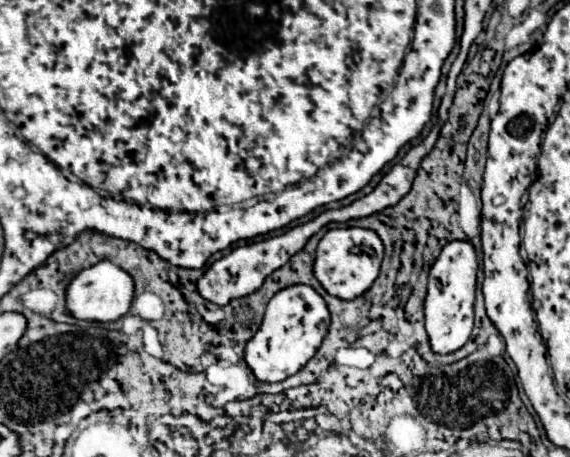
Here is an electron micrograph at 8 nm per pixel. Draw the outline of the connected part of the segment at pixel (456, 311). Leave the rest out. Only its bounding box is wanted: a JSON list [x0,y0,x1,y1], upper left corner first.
[425,240,477,354]

